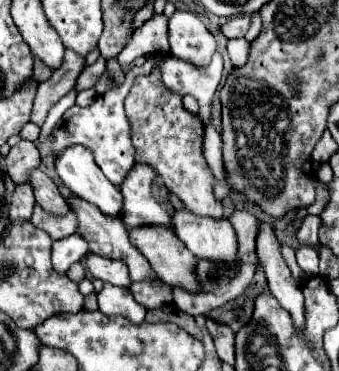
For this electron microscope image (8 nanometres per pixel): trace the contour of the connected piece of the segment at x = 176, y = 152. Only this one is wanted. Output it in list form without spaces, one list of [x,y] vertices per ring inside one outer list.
[[[154,70],[150,76],[136,78],[136,84],[126,96],[126,116],[132,126],[136,162],[150,164],[160,174],[166,188],[176,194],[192,214],[220,220],[222,202],[212,194],[214,176],[202,156],[204,124],[196,114],[190,114],[182,106],[180,96],[172,96],[172,92],[164,92],[164,88],[160,88],[160,72]]]

